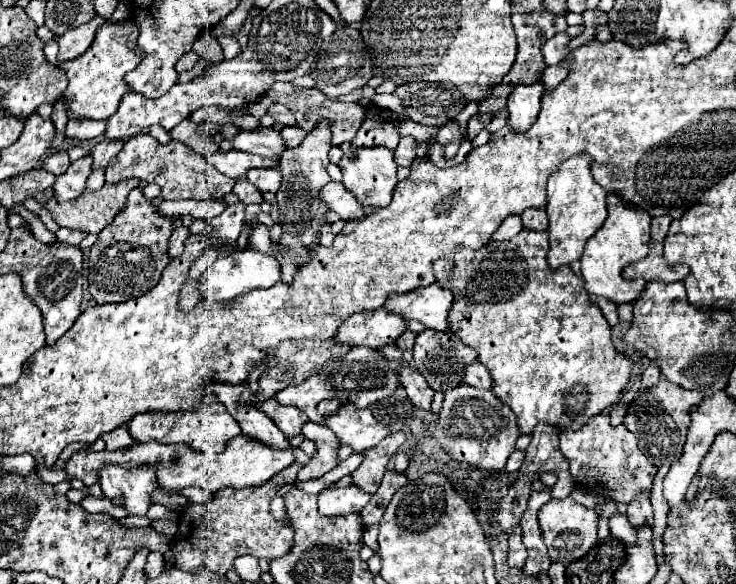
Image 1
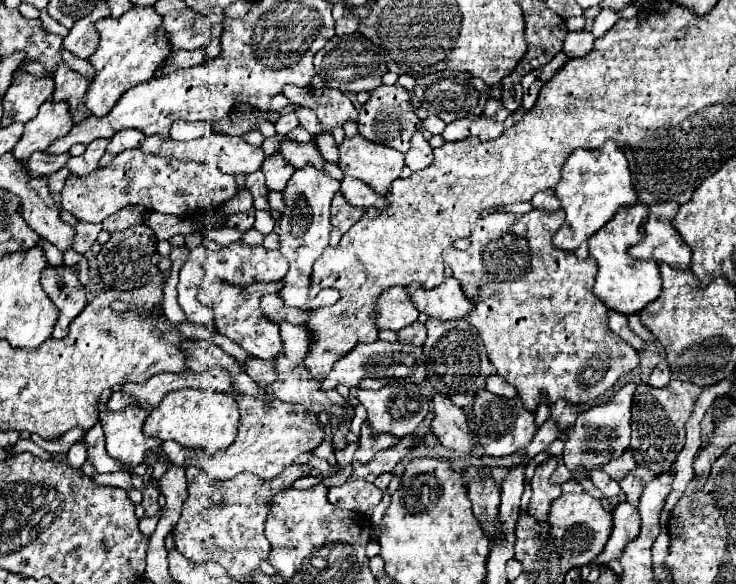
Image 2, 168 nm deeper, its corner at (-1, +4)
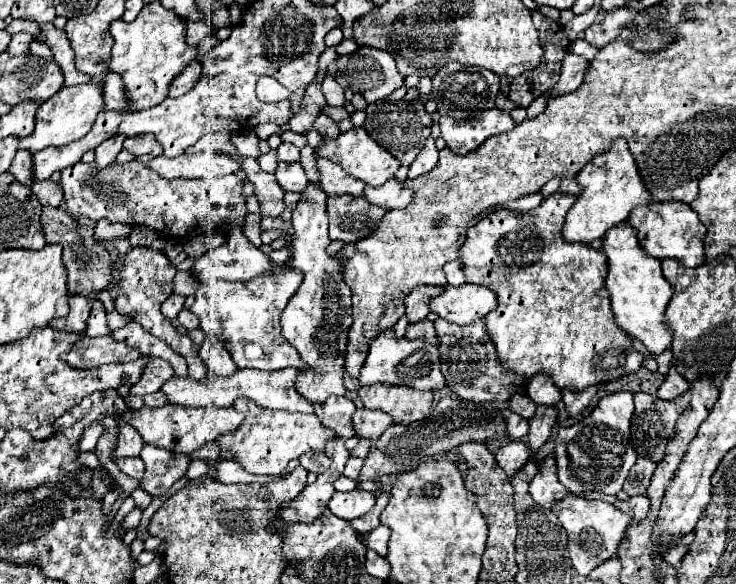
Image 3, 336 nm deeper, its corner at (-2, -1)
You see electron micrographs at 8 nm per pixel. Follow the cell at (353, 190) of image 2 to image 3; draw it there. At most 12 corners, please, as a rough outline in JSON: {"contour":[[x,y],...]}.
{"contour":[[397,178],[367,186],[365,198],[383,208],[405,208],[413,190]]}

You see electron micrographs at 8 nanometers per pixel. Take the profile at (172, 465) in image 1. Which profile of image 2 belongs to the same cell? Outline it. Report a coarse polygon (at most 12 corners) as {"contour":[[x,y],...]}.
{"contour":[[242,397],[236,441],[216,455],[164,441],[170,463],[210,477],[280,475],[324,429],[302,407]]}

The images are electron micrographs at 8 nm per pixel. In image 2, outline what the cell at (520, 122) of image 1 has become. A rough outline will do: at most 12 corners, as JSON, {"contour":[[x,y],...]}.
{"contour":[[558,53],[544,69],[534,69],[522,79],[522,107],[530,111],[542,85],[566,63]]}

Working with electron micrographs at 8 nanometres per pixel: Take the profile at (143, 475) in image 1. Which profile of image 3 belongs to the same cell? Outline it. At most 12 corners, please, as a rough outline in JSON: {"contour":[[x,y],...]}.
{"contour":[[297,368],[237,370],[161,388],[185,406],[229,408],[241,396],[269,410],[313,412]]}

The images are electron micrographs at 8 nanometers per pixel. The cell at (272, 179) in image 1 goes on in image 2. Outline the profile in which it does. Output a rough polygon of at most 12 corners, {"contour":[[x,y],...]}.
{"contour":[[270,155],[262,163],[266,187],[282,191],[294,169]]}

